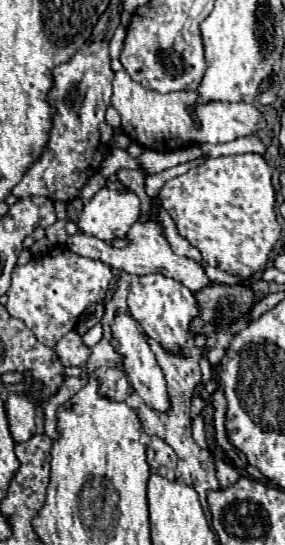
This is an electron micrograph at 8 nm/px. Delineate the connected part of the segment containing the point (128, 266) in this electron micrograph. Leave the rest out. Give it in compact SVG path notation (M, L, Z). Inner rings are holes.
M147 221L147 223L135 223L131 227L131 231L127 233L127 247L107 247L105 241L101 239L95 239L95 237L89 237L89 235L83 235L83 233L77 233L73 237L69 237L67 241L67 247L73 251L73 253L79 253L83 257L89 257L89 259L101 259L103 263L107 263L109 267L113 269L119 269L119 271L125 271L125 273L131 273L131 275L149 275L149 273L161 273L165 277L171 277L179 283L183 283L187 289L191 291L199 291L203 289L205 285L209 285L209 279L203 271L203 267L199 263L195 263L193 259L187 259L187 257L179 257L171 251L167 239L165 239L164 228L159 223L153 223L153 221Z

